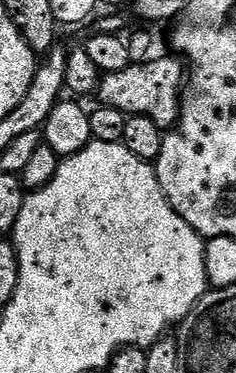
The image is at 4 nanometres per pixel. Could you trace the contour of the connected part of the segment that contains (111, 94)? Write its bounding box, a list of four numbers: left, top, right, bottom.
[99,57,187,129]

